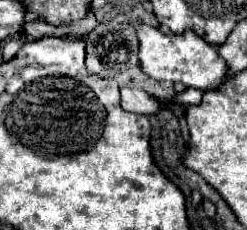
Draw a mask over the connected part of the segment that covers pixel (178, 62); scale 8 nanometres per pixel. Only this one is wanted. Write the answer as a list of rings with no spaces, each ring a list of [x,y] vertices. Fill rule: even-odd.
[[[138,26],[138,58],[142,72],[154,80],[170,80],[170,82],[184,82],[186,86],[198,88],[198,90],[212,90],[218,88],[224,82],[226,76],[226,64],[222,58],[218,58],[218,50],[210,46],[208,42],[202,42],[192,30],[184,34],[172,34],[160,28],[152,26]]]

